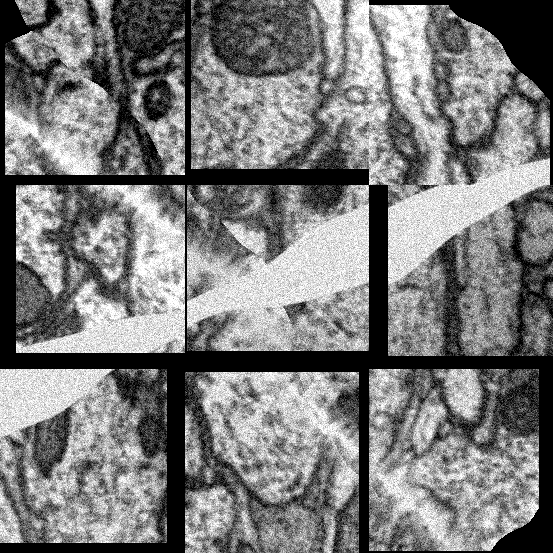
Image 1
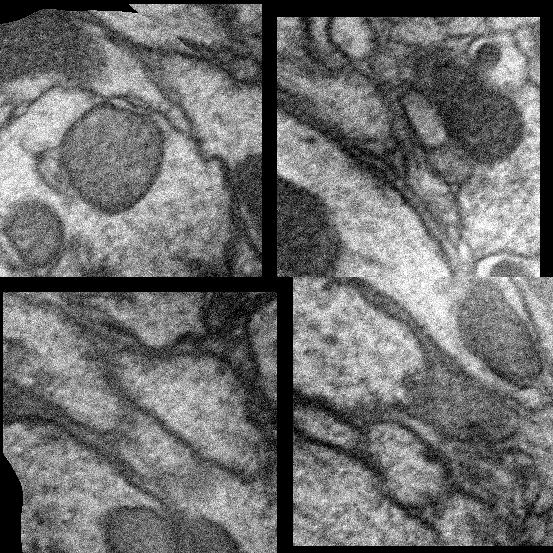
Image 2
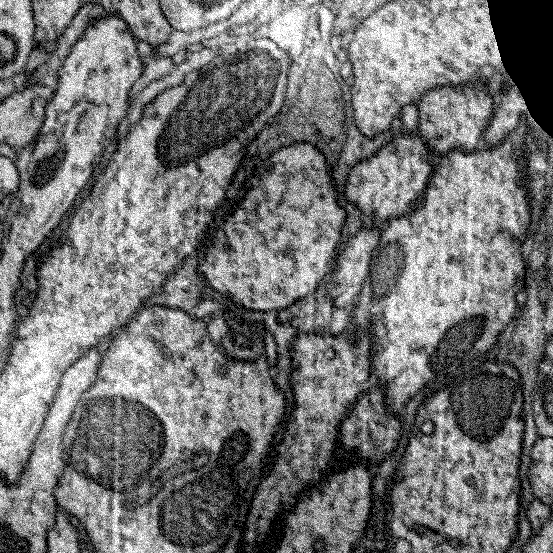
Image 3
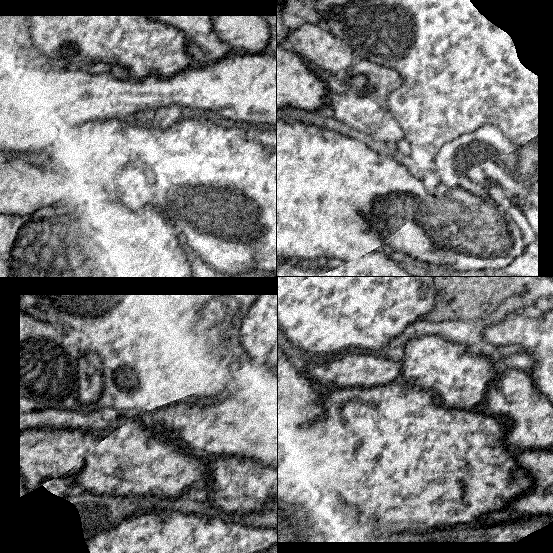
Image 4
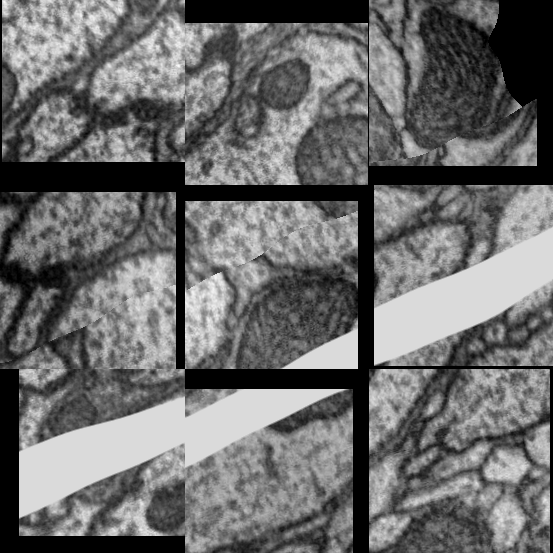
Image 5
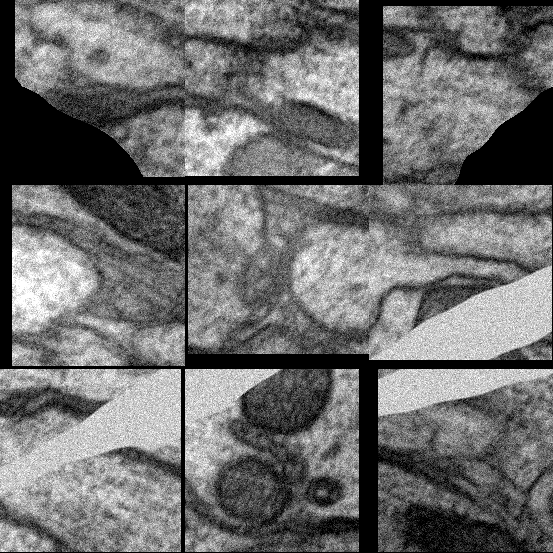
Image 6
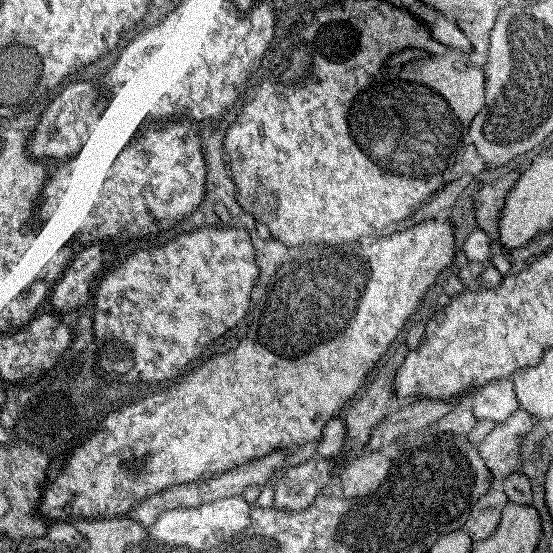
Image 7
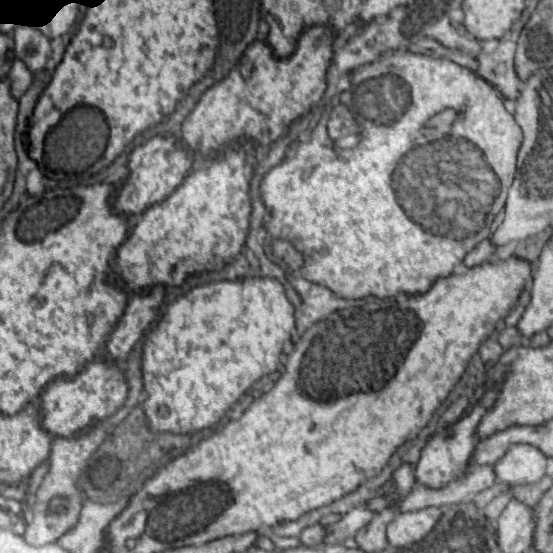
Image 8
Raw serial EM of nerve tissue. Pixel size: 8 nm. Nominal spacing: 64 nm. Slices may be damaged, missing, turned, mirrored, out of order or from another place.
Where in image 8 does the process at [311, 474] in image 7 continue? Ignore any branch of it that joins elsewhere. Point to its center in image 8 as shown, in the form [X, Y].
[313, 536]

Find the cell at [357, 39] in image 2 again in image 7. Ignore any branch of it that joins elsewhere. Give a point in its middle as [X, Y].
[498, 401]

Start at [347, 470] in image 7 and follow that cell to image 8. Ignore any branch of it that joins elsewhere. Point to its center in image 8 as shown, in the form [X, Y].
[408, 528]

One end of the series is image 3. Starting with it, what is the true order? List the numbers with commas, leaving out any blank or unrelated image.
3, 6, 1, 4, 2, 8, 5, 7

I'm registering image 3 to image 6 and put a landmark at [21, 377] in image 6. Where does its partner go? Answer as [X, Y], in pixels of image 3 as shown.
[2, 286]

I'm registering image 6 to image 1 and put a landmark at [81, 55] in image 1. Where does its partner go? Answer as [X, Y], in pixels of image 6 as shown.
[111, 14]

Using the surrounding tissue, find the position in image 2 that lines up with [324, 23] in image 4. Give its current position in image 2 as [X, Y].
[437, 92]

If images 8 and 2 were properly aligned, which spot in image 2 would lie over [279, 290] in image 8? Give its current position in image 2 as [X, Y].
[260, 316]

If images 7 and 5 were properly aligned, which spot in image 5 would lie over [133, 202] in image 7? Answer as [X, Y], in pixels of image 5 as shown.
[69, 238]

